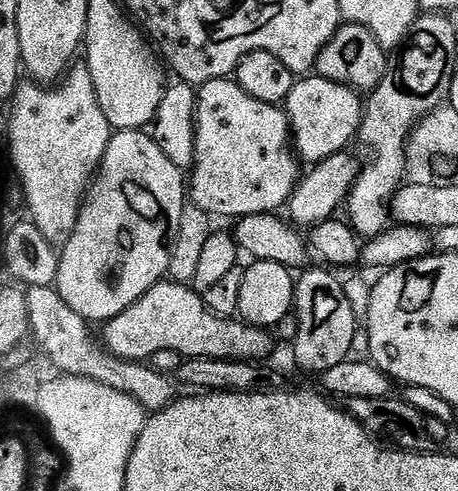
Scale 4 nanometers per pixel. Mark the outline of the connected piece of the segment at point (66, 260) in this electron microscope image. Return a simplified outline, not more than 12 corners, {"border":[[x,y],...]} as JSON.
{"border":[[115,131],[58,257],[88,322],[167,279],[187,177]]}

